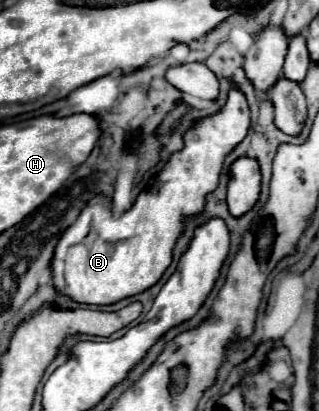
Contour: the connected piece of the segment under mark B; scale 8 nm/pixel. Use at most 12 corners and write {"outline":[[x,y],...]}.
{"outline":[[247,98],[193,122],[153,186],[115,218],[81,210],[55,248],[55,288],[113,304],[171,264],[245,138]]}

